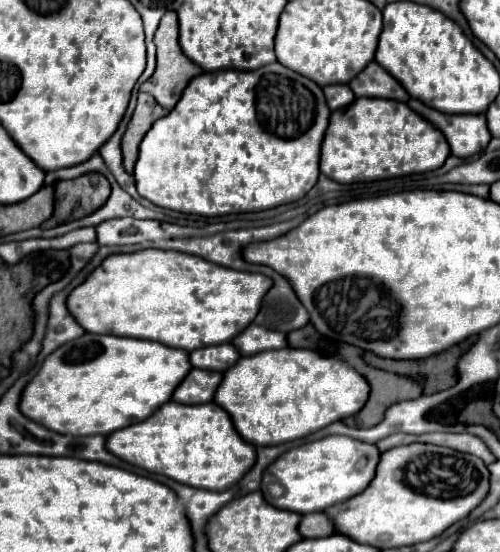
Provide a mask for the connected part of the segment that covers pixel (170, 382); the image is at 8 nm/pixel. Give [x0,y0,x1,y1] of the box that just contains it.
[19,333,191,435]

